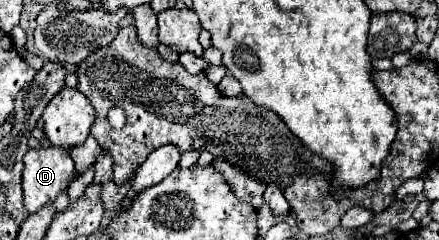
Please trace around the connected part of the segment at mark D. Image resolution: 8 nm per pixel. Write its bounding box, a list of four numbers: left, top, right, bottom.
[23,148,75,214]

